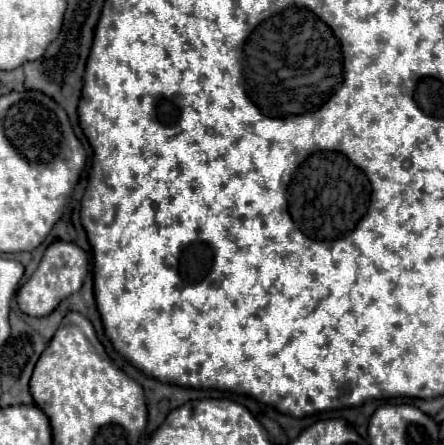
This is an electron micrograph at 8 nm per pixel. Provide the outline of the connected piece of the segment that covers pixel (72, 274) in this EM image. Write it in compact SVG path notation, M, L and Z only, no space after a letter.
M53 241L37 271L29 277L29 281L17 291L17 303L19 309L31 317L45 317L49 313L55 311L55 307L69 297L71 293L77 293L83 285L83 279L87 275L87 255L81 247L77 247L75 243L65 243L65 241Z

